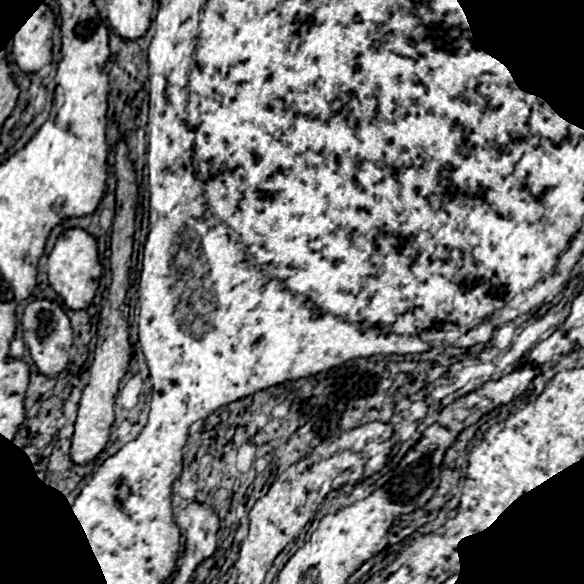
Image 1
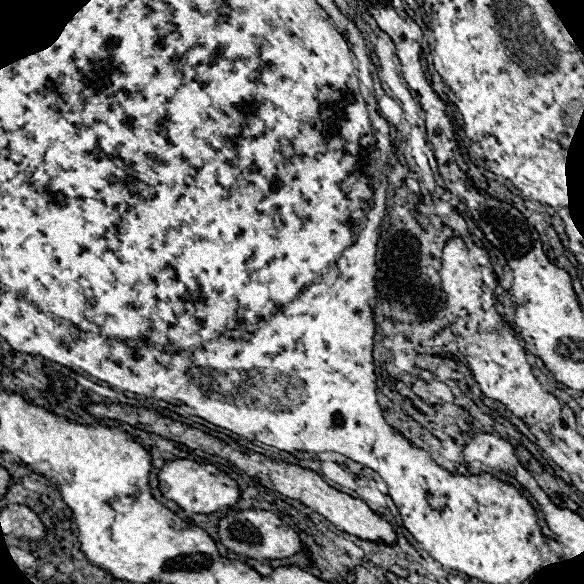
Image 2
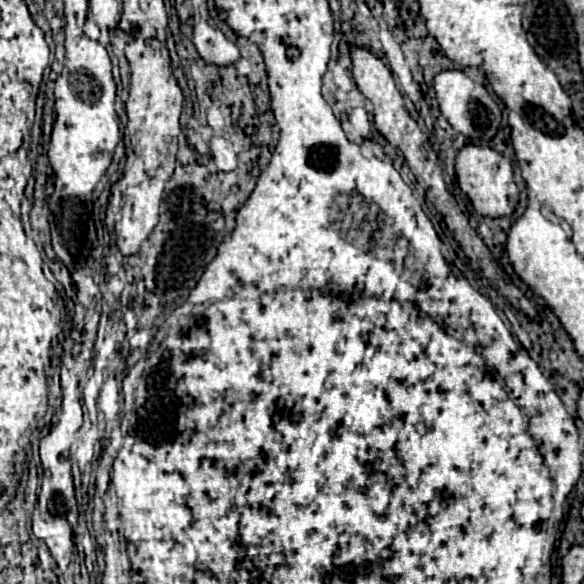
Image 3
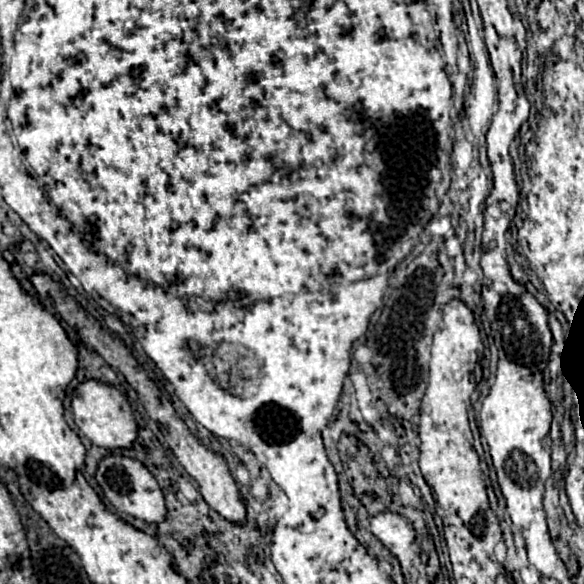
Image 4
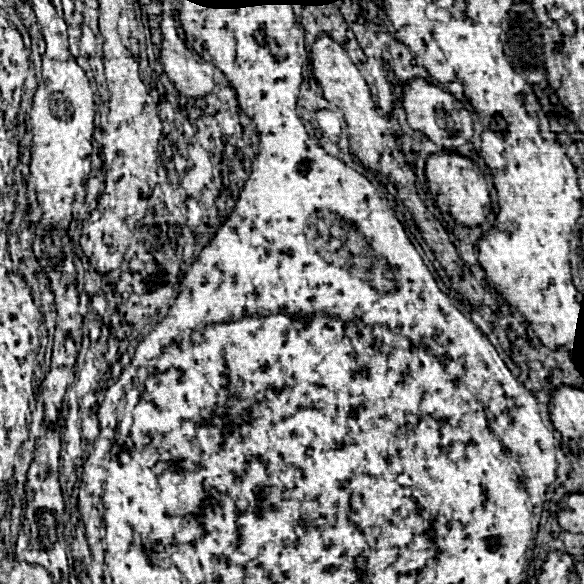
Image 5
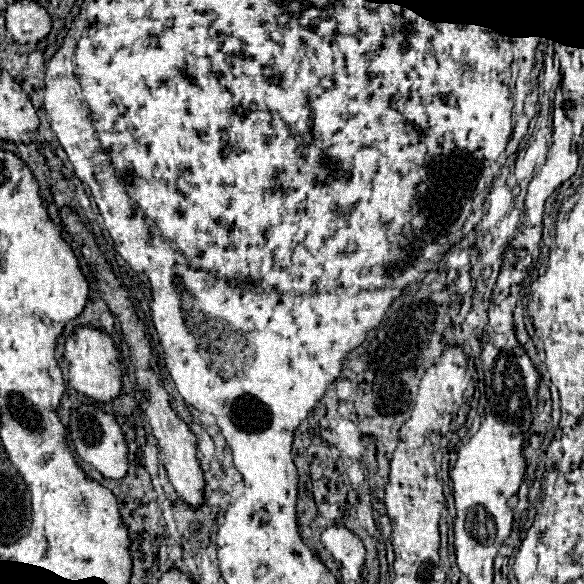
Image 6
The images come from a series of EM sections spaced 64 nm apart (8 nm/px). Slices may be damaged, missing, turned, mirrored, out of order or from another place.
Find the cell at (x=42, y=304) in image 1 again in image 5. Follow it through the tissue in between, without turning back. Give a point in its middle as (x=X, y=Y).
(x=433, y=112)

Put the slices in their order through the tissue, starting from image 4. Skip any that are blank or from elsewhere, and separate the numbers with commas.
4, 6, 3, 2, 1, 5

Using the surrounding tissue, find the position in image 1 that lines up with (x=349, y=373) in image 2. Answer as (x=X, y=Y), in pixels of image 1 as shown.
(x=233, y=373)

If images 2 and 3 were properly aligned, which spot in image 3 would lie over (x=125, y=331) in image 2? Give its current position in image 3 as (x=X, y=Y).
(x=455, y=349)

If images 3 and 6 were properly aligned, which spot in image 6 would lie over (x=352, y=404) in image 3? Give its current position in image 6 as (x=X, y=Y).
(x=268, y=170)

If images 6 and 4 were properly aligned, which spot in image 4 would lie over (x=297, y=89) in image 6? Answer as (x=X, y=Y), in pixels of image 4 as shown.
(x=225, y=106)

